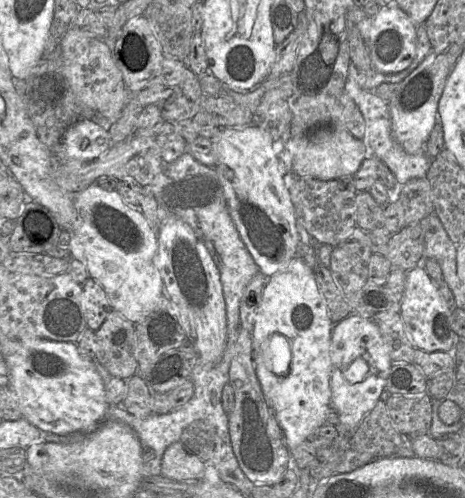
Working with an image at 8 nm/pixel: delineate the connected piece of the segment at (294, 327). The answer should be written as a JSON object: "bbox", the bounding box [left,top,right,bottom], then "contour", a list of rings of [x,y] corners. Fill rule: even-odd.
{"bbox":[252,257,333,449],"contour":[[[295,257],[281,271],[267,279],[252,329],[253,359],[262,390],[279,421],[287,446],[295,449],[319,428],[331,405],[331,335],[333,323],[314,272]],[[274,334],[281,334],[291,347],[291,364],[285,375],[276,375],[266,365],[264,352]]]}

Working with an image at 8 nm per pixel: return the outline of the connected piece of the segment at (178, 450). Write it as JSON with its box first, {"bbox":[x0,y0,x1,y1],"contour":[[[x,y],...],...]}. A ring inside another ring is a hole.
{"bbox":[161,442,205,482],"contour":[[[175,442],[169,445],[163,454],[161,475],[179,482],[196,482],[203,477],[205,465],[181,442]]]}

